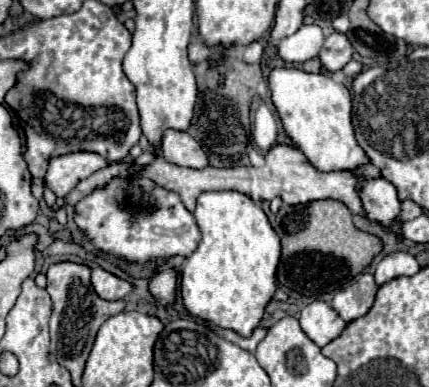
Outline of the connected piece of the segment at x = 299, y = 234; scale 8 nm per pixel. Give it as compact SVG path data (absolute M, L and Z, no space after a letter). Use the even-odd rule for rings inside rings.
M317 200L303 206L283 204L277 214L277 234L283 246L277 280L303 296L321 296L349 286L383 248L377 236L363 234L353 226L351 210L339 200Z

